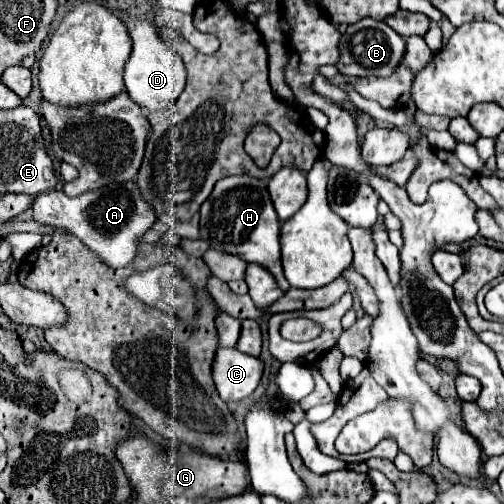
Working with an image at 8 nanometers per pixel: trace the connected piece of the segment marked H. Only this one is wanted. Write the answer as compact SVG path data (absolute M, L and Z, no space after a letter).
M233 175L217 181L213 193L201 205L201 239L207 241L211 249L239 255L247 263L263 265L279 281L279 287L287 291L289 283L283 277L279 229L281 221L273 209L265 181L249 175Z

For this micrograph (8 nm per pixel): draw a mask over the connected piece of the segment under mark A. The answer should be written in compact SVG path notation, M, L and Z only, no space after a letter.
M125 181L125 183L109 183L105 187L99 189L91 189L85 191L77 197L67 197L61 189L53 189L53 191L45 191L41 195L37 195L33 199L33 219L37 223L53 223L55 227L65 227L67 231L71 231L75 237L79 237L83 241L83 245L105 265L109 265L111 269L119 269L125 267L133 261L135 253L137 253L137 245L139 239L147 233L147 229L153 227L153 223L157 221L157 215L153 211L153 207L149 203L143 201L141 191L137 187L135 181Z

